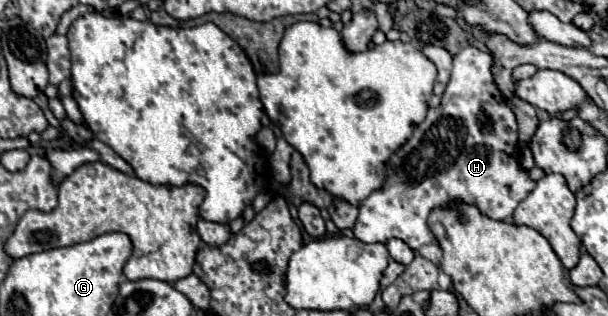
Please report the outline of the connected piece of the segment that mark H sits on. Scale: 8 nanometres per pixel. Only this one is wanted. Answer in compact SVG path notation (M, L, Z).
M466 47L454 55L452 77L446 85L440 107L428 109L426 119L414 129L412 137L388 159L384 185L358 205L360 213L352 227L356 239L364 243L386 243L388 239L398 237L410 249L420 249L426 243L436 243L426 225L428 213L434 207L450 207L458 201L464 201L468 205L476 205L484 215L504 221L512 217L516 205L534 189L536 183L518 161L518 123L494 83L492 63L492 53L480 51L476 47Z

